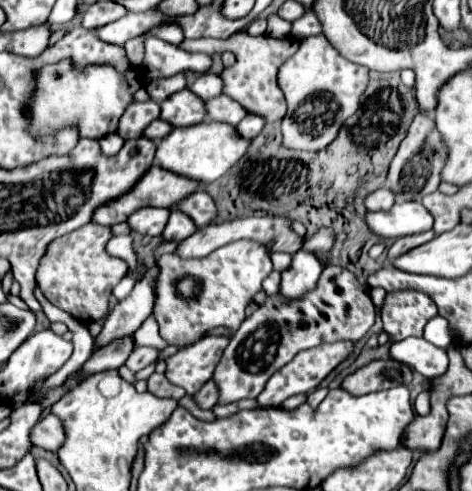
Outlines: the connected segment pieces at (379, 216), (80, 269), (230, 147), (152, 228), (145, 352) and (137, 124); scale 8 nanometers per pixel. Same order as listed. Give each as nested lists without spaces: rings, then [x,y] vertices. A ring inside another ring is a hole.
[[[421,201],[395,203],[389,211],[367,211],[365,223],[369,231],[381,239],[399,239],[401,235],[415,235],[433,227],[431,213]]]
[[[87,223],[61,239],[53,239],[45,249],[45,255],[39,261],[35,281],[41,293],[59,309],[69,313],[81,323],[93,323],[107,315],[111,289],[125,277],[127,265],[111,257],[105,251],[107,241],[111,239],[111,229],[97,223]]]
[[[201,121],[191,127],[175,127],[165,139],[161,139],[157,145],[155,163],[175,175],[207,185],[225,175],[247,153],[249,143],[251,141],[239,137],[237,129],[227,123]]]
[[[145,207],[129,215],[127,225],[131,231],[137,231],[141,235],[151,235],[151,237],[161,237],[161,231],[165,229],[165,223],[169,219],[169,211],[161,207]]]
[[[137,347],[137,349],[131,351],[125,365],[135,373],[135,371],[147,367],[149,363],[155,363],[157,357],[159,357],[159,351],[155,347]]]
[[[135,101],[125,109],[117,133],[123,139],[137,139],[141,137],[141,131],[157,117],[159,117],[159,105],[155,101],[145,101],[145,103]]]

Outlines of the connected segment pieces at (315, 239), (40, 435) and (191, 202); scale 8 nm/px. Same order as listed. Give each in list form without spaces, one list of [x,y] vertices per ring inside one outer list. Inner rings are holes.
[[[323,229],[323,231],[315,233],[315,235],[313,235],[311,239],[307,239],[305,245],[303,245],[305,251],[317,253],[317,257],[319,257],[321,261],[325,261],[325,257],[327,257],[327,253],[329,253],[331,247],[333,247],[333,231],[329,231],[329,229]]]
[[[47,415],[43,417],[31,431],[31,445],[45,449],[45,451],[57,451],[63,441],[65,441],[65,431],[59,419],[55,419],[55,415]]]
[[[197,189],[193,191],[193,195],[185,197],[181,203],[175,203],[171,211],[173,209],[185,213],[197,227],[205,227],[215,217],[215,203],[203,189]]]

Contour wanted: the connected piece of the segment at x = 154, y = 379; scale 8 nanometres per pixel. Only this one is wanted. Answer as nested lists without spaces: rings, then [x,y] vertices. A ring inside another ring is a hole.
[[[153,373],[147,379],[147,391],[155,397],[173,397],[173,399],[181,399],[185,395],[185,391],[173,383],[169,383],[163,375]]]

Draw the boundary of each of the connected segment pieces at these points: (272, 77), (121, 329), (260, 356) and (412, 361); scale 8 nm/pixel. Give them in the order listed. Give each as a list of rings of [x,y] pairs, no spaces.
[[[243,31],[221,41],[214,38],[184,39],[179,47],[189,52],[204,52],[209,55],[213,55],[215,51],[217,53],[231,51],[237,61],[233,67],[223,69],[223,73],[219,75],[223,79],[223,93],[229,95],[233,101],[241,103],[241,107],[245,107],[247,113],[261,115],[265,123],[283,119],[287,105],[285,105],[283,91],[277,85],[277,71],[299,49],[299,41],[295,37],[287,37],[287,39],[275,39],[269,35],[251,37]]]
[[[151,267],[145,277],[133,287],[131,295],[115,305],[115,309],[107,315],[103,331],[95,337],[97,347],[105,347],[107,343],[133,335],[141,323],[149,317],[155,301],[153,279],[157,275],[157,267]]]
[[[325,267],[315,289],[307,291],[301,299],[285,299],[281,293],[275,295],[267,295],[265,303],[261,303],[257,307],[257,311],[253,311],[243,323],[241,327],[233,333],[231,343],[227,345],[227,349],[223,351],[223,357],[213,373],[213,379],[219,387],[219,403],[227,405],[233,401],[241,401],[241,399],[255,399],[261,389],[265,387],[265,383],[269,381],[269,377],[281,369],[283,365],[287,365],[299,351],[311,349],[325,343],[335,343],[335,341],[359,341],[375,323],[375,305],[369,297],[369,291],[353,277],[351,271],[343,269],[343,267]]]
[[[409,337],[399,343],[393,343],[391,357],[395,361],[403,361],[405,365],[429,379],[443,375],[449,365],[447,351],[427,343],[423,337]]]

